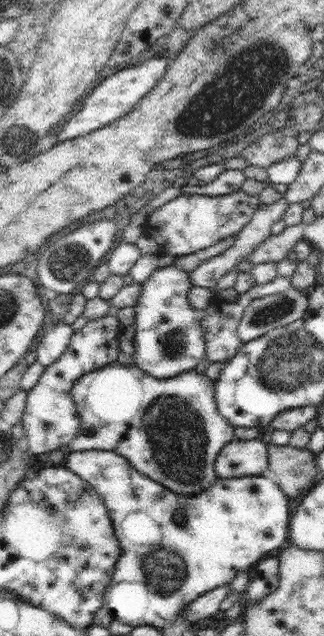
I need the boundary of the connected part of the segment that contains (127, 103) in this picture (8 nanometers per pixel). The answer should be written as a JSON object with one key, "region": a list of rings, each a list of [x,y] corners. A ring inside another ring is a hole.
{"region":[[[156,56],[151,59],[142,60],[140,63],[123,68],[122,70],[97,81],[95,86],[90,90],[88,95],[80,106],[76,109],[76,115],[64,121],[64,125],[56,135],[56,142],[64,142],[70,138],[76,138],[82,135],[90,134],[99,128],[123,118],[124,114],[128,114],[140,100],[152,91],[152,88],[160,82],[160,79],[166,74],[170,56]]]}

